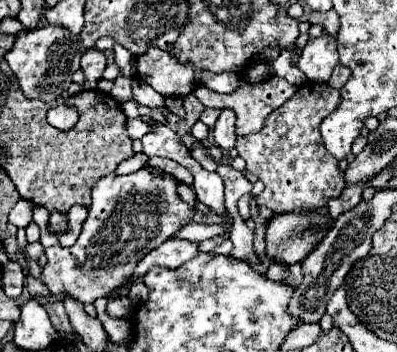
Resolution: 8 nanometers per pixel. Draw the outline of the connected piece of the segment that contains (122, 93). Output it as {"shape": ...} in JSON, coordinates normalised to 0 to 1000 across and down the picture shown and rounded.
{"shape":[[[302,210],[302,216],[287,227],[287,250],[277,256],[277,267],[282,267],[297,290],[307,290],[307,284],[338,284],[338,267],[332,267],[332,250],[327,250],[327,227],[322,227],[312,210]]]}

